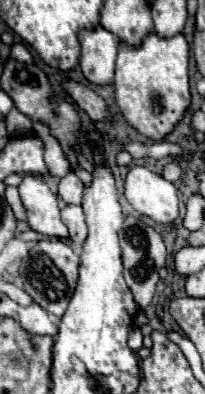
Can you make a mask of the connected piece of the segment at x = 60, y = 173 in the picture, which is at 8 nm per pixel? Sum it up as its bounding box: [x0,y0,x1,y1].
[32,123,70,177]

